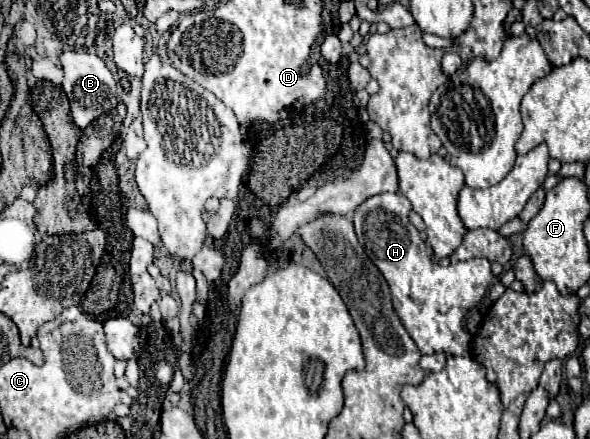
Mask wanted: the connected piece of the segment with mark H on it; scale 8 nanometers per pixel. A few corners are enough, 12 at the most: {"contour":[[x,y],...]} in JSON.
{"contour":[[397,193],[355,211],[423,355],[469,355],[491,263],[437,265]]}

